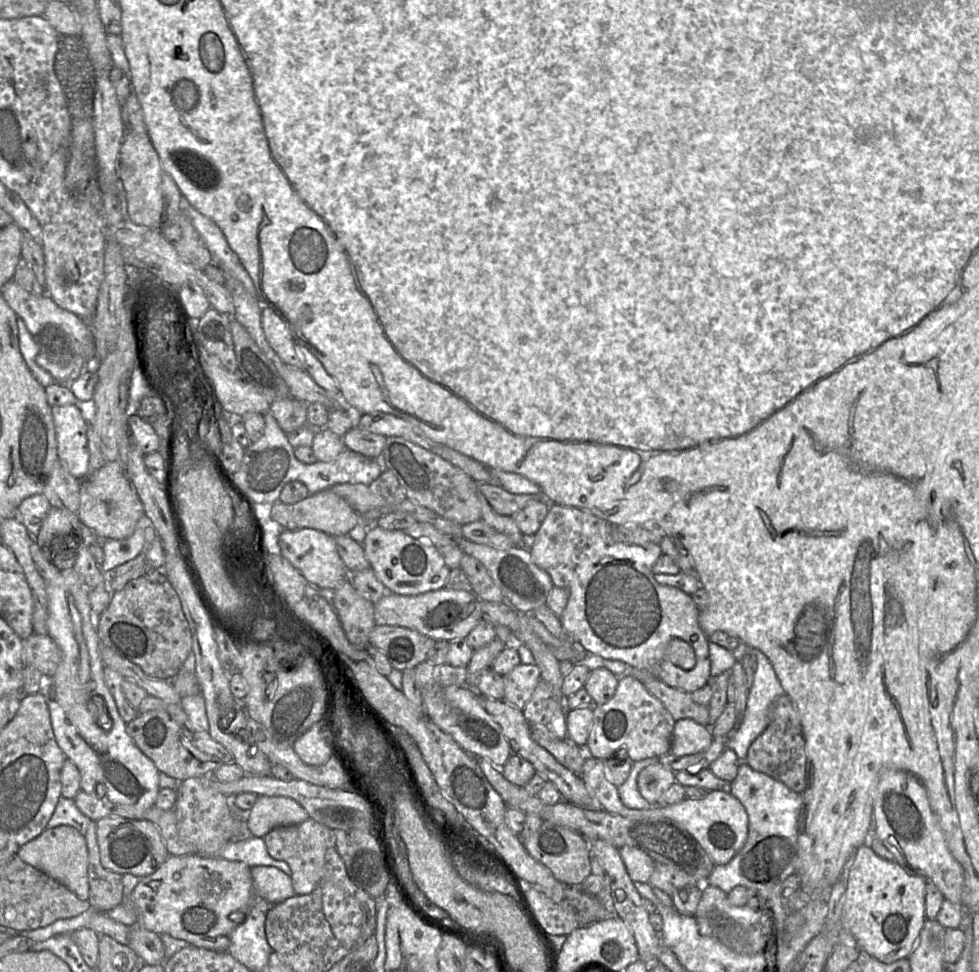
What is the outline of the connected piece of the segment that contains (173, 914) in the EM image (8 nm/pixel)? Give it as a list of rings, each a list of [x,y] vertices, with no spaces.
[[[196,854],[174,855],[168,859],[152,874],[139,879],[135,889],[128,899],[137,915],[137,923],[145,929],[157,934],[166,933],[170,936],[187,941],[189,944],[214,951],[227,951],[230,944],[231,933],[247,916],[250,907],[250,898],[255,892],[251,876],[251,867],[239,861],[230,861],[220,857],[200,856]]]

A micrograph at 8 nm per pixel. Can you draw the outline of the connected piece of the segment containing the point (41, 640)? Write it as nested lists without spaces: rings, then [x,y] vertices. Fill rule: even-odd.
[[[33,633],[22,639],[22,659],[24,666],[32,665],[52,677],[61,662],[62,654],[51,636]]]

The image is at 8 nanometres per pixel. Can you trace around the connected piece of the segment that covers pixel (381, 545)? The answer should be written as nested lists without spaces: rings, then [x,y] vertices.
[[[374,525],[368,528],[363,548],[370,568],[391,593],[413,596],[446,587],[451,570],[431,542],[413,538],[403,530],[390,531]]]

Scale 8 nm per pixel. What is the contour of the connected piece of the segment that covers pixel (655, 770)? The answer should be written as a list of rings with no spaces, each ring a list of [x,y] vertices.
[[[659,762],[644,768],[637,779],[638,790],[650,805],[655,804],[673,783],[677,783],[675,772],[665,768]]]

